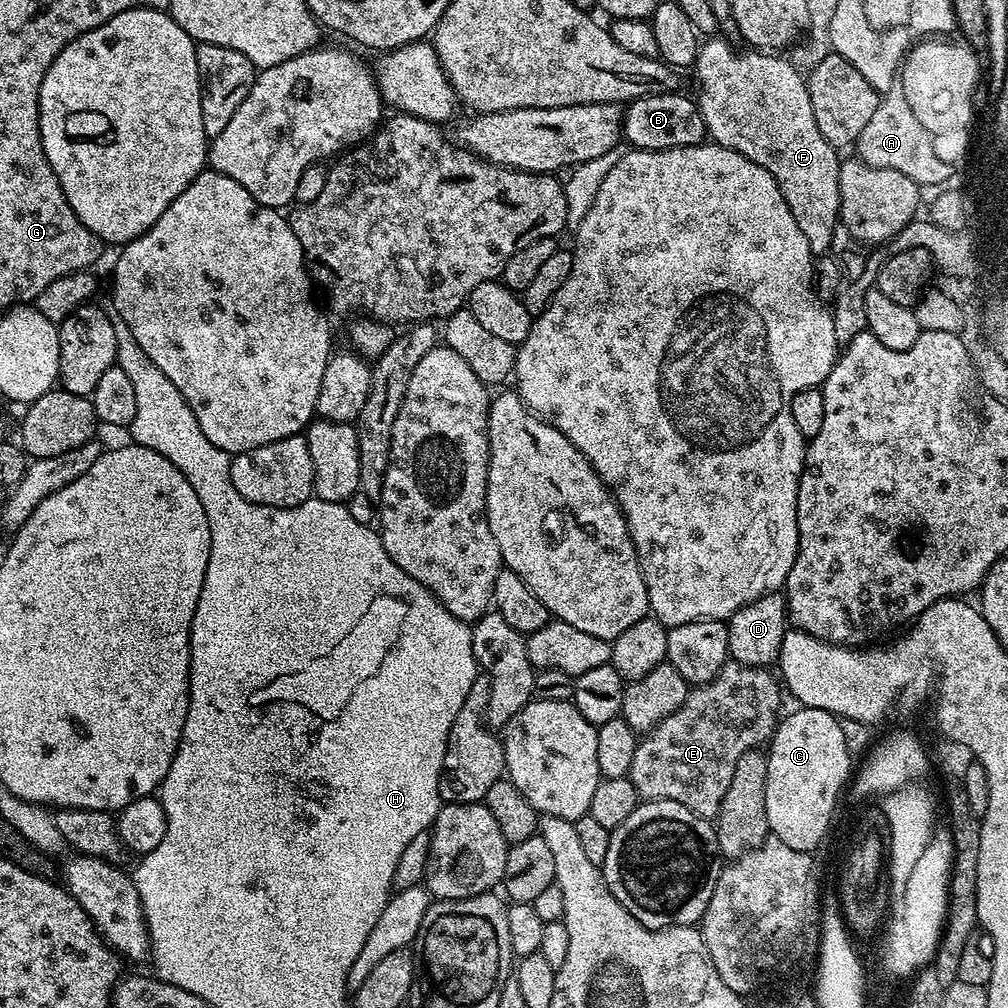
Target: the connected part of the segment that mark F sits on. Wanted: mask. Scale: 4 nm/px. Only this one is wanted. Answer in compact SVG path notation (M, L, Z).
M705 39L694 65L700 83L698 107L707 135L722 147L762 166L778 182L778 190L782 190L798 230L806 234L810 250L814 254L827 253L836 228L838 232L842 160L836 157L837 149L822 138L818 122L814 122L808 81L780 54L748 50L745 56L739 56L720 39Z

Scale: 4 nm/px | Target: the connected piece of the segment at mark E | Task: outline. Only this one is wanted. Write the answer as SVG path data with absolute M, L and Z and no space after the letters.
M729 659L710 683L693 687L682 706L678 706L674 714L666 717L636 745L634 762L630 766L628 776L634 782L640 797L645 801L678 802L695 816L716 817L720 813L722 798L726 798L730 778L734 778L734 766L738 763L738 758L742 758L742 754L752 748L767 745L776 731L778 717L781 715L782 688L777 677L772 677L770 673L768 668L751 668L739 664L737 660Z

